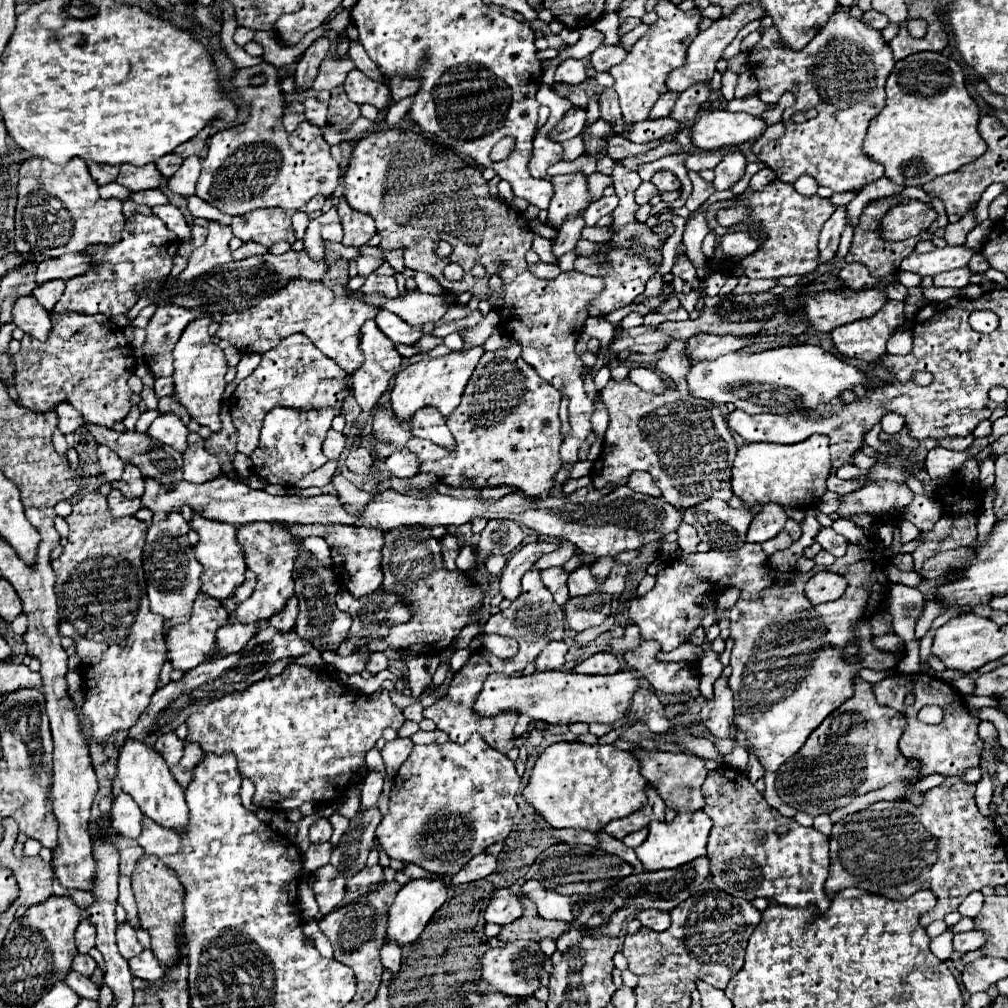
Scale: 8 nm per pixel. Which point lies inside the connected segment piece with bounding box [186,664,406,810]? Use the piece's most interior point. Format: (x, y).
(300, 736)

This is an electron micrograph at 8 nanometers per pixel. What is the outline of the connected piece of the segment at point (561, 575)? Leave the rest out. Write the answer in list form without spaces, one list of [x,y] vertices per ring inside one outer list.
[[[556,566],[556,568],[546,568],[542,570],[542,582],[546,584],[546,588],[554,594],[554,600],[556,604],[564,606],[564,602],[568,602],[568,572],[562,568],[562,566]]]

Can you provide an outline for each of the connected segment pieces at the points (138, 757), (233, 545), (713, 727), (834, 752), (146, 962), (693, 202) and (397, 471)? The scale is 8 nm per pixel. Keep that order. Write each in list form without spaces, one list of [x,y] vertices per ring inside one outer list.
[[[126,740],[124,746],[120,748],[120,756],[118,756],[118,780],[120,780],[122,792],[132,796],[132,800],[140,806],[140,810],[148,818],[152,818],[160,826],[176,830],[176,832],[186,830],[188,806],[184,800],[184,790],[172,778],[162,756],[152,746],[146,746],[136,740]]]
[[[194,514],[194,520],[190,522],[190,528],[194,528],[200,536],[198,544],[194,546],[194,554],[198,558],[198,562],[202,564],[202,586],[200,592],[216,598],[216,600],[226,600],[234,596],[236,586],[240,586],[244,582],[244,554],[236,542],[236,528],[232,524],[222,524],[222,522],[214,522],[214,520],[206,520],[200,514]]]
[[[720,676],[714,682],[714,700],[706,702],[706,706],[700,712],[700,718],[712,736],[728,738],[734,708],[732,708],[732,690],[728,688],[726,676]]]
[[[860,676],[854,680],[854,696],[846,700],[840,708],[836,708],[806,740],[802,750],[794,754],[780,770],[776,772],[776,792],[778,796],[792,808],[802,810],[810,816],[830,814],[840,806],[846,806],[856,794],[866,794],[878,788],[884,788],[896,780],[908,780],[920,774],[920,762],[906,760],[898,750],[898,740],[904,732],[906,720],[900,712],[880,706],[874,698],[872,684],[864,682]]]
[[[152,950],[140,952],[136,958],[130,958],[128,964],[130,964],[132,974],[138,976],[138,978],[156,982],[156,980],[160,980],[160,978],[164,976],[164,968],[160,966],[160,962],[158,962],[156,956],[152,954]]]
[[[688,171],[688,176],[692,182],[692,192],[682,208],[674,208],[673,213],[688,218],[698,207],[703,204],[713,193],[712,182],[704,181],[697,172]]]
[[[404,448],[386,458],[386,468],[396,478],[412,478],[420,472],[420,460],[416,460],[416,454],[412,454],[408,448]]]

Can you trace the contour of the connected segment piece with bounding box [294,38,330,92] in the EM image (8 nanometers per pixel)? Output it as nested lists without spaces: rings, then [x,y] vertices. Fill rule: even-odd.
[[[320,38],[316,40],[302,56],[302,60],[296,64],[296,72],[294,72],[294,84],[296,84],[296,90],[298,92],[304,92],[308,88],[312,88],[312,82],[318,74],[318,68],[320,68],[320,62],[326,58],[328,54],[328,48],[330,48],[330,42],[328,38]]]

